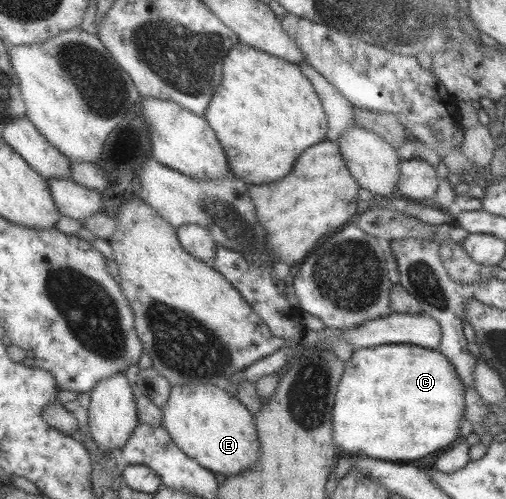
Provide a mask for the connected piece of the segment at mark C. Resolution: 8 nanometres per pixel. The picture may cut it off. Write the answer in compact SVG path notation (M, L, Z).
M387 343L353 350L345 361L335 397L331 417L333 440L339 454L355 454L391 462L412 461L434 451L444 451L459 438L458 426L465 408L465 387L450 360L437 349Z

